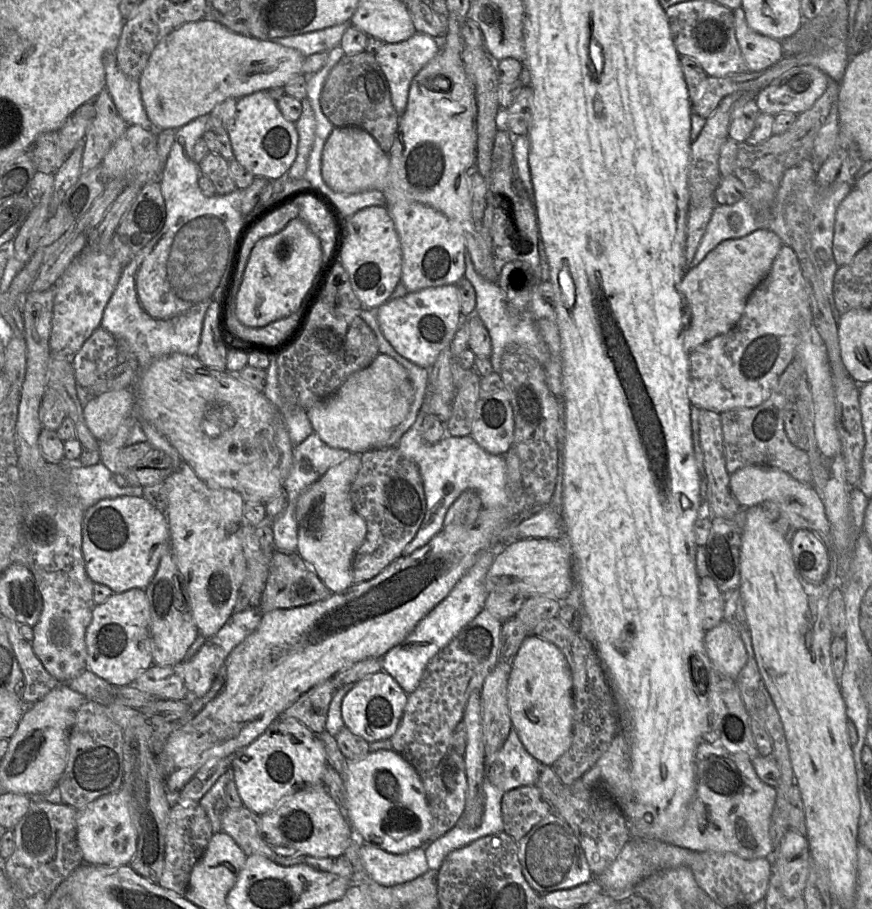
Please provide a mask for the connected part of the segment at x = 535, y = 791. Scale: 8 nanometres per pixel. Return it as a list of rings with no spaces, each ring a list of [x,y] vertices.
[[[536,786],[512,789],[501,802],[503,832],[519,841],[552,812],[553,806]]]

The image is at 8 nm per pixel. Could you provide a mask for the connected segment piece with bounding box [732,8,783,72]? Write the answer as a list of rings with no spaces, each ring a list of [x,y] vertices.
[[[742,8],[732,10],[735,36],[748,71],[765,70],[783,57],[782,42],[752,30]]]

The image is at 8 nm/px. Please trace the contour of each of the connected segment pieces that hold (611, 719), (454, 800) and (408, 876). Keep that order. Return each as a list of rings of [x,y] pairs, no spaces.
[[[557,616],[537,625],[533,634],[555,644],[571,670],[574,704],[572,743],[567,752],[550,766],[565,785],[571,785],[595,765],[624,729],[621,711],[594,646],[580,630],[568,627]]]
[[[484,607],[455,638],[430,659],[417,689],[408,695],[403,716],[392,737],[369,743],[369,752],[392,749],[417,771],[423,782],[433,817],[433,830],[429,842],[452,829],[464,812],[468,790],[465,761],[463,755],[455,749],[453,735],[458,724],[463,722],[463,713],[469,696],[474,692],[481,693],[485,678],[500,661],[500,631],[501,622]]]
[[[363,842],[359,845],[359,853],[368,876],[383,886],[409,882],[429,870],[424,847],[393,854]]]

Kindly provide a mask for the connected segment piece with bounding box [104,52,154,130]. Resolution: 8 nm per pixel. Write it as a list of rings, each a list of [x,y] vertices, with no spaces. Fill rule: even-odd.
[[[115,52],[105,56],[104,66],[105,89],[122,118],[129,125],[154,130],[141,99],[139,79],[131,78],[120,70]]]

